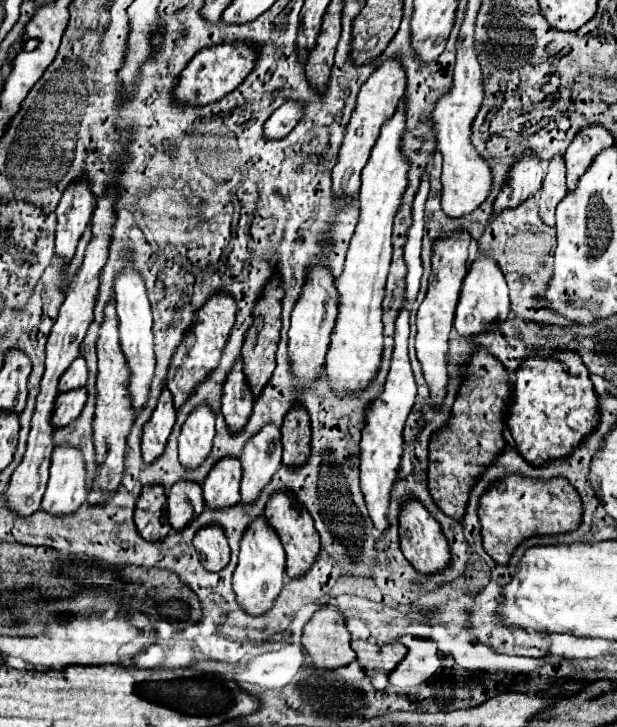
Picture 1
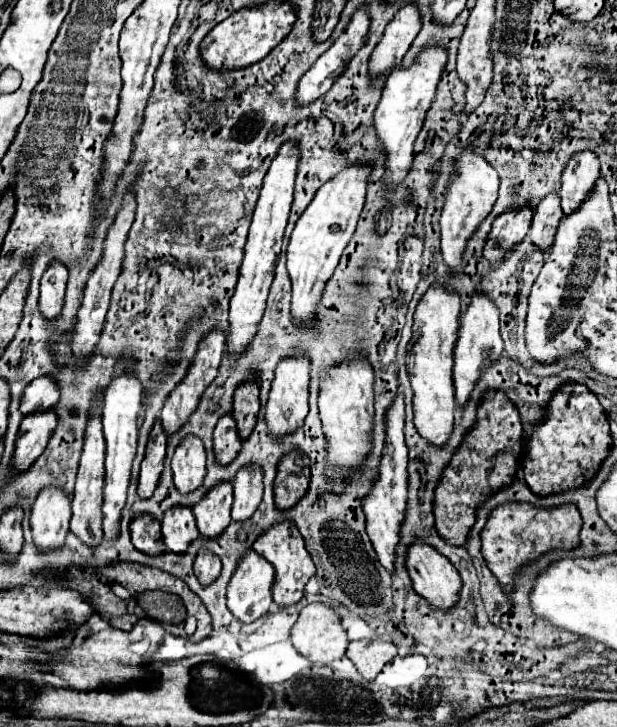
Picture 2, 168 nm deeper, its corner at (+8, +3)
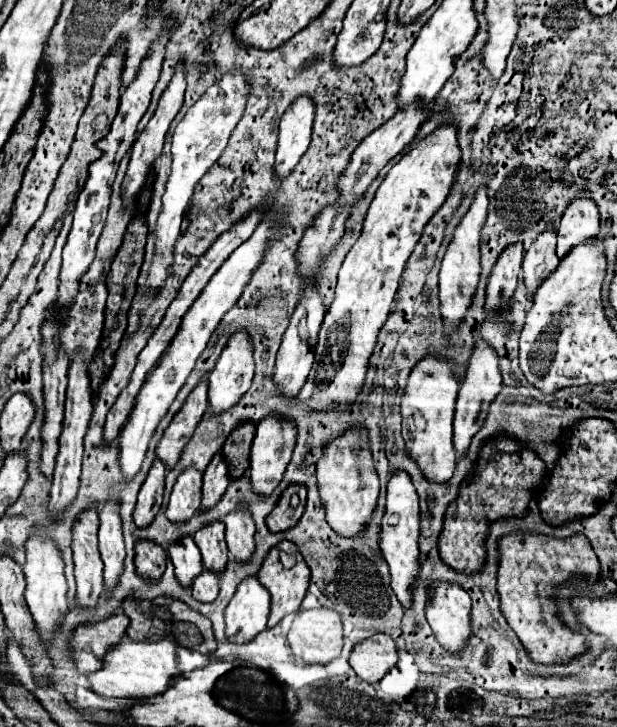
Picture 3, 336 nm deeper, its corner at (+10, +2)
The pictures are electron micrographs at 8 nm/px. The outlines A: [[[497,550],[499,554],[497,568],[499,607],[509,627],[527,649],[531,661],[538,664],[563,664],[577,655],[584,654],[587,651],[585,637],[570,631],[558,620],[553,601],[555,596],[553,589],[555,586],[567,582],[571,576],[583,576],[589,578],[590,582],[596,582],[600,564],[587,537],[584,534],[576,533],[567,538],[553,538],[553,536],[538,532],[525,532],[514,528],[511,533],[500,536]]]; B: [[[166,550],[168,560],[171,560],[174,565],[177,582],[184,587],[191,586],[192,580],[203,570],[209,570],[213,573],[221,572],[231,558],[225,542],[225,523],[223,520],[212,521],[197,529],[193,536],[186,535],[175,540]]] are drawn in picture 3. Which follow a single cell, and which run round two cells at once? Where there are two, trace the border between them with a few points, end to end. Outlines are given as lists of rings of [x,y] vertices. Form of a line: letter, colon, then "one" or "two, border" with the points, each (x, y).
A: one
B: two, border (193, 536), (193, 541), (199, 550), (201, 563), (205, 569)

